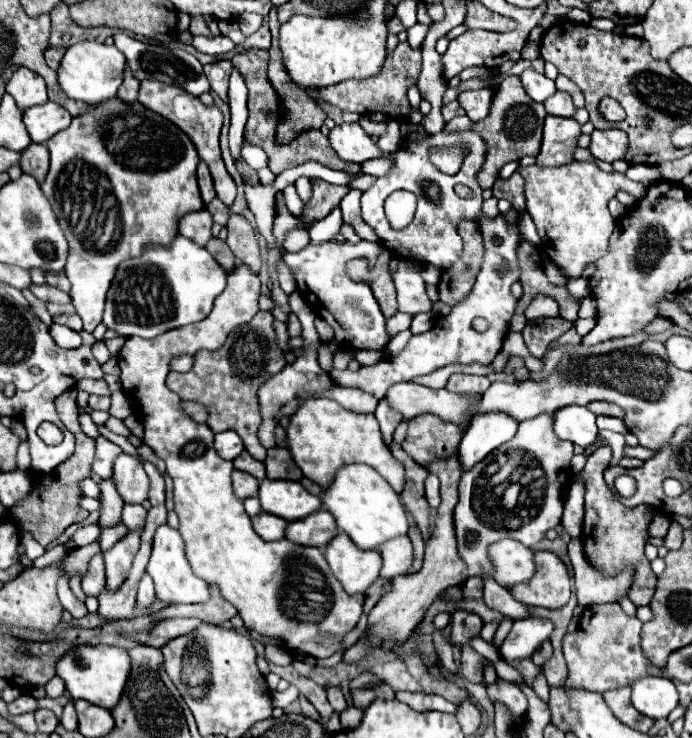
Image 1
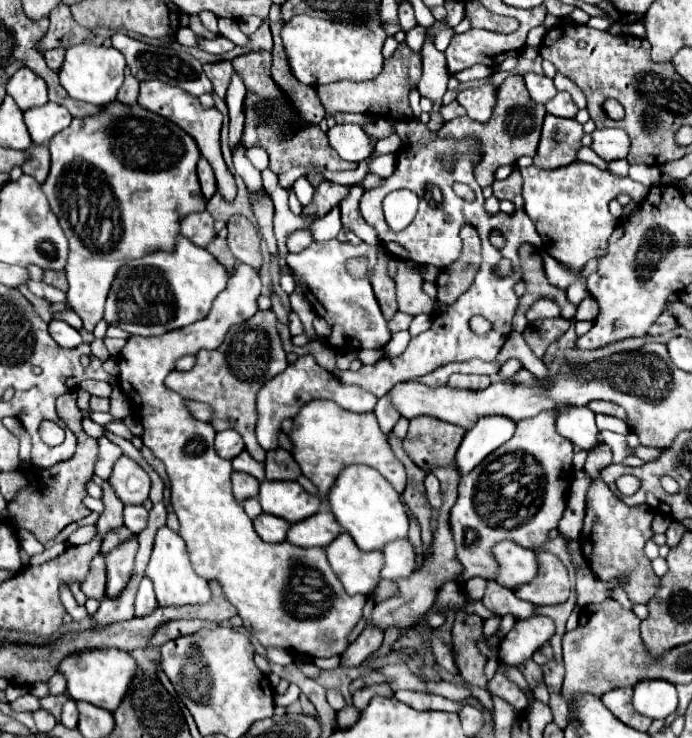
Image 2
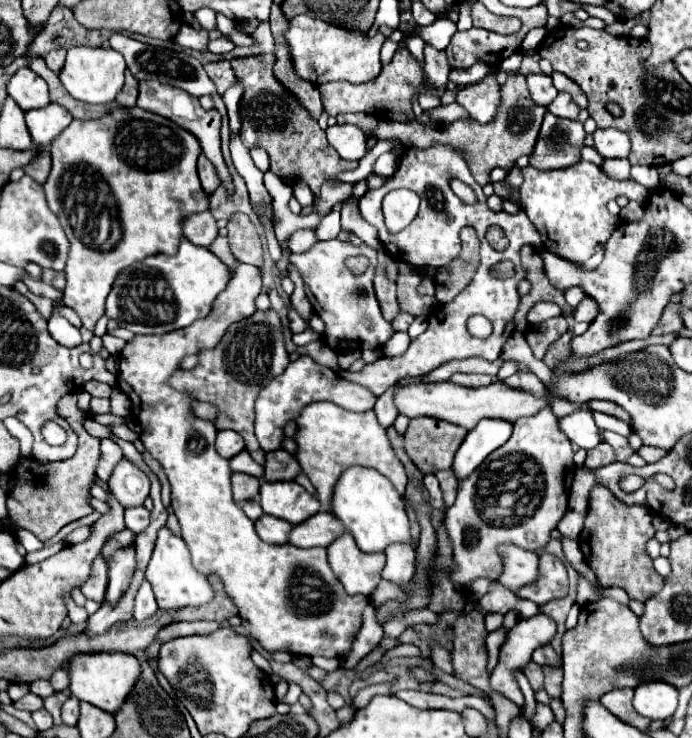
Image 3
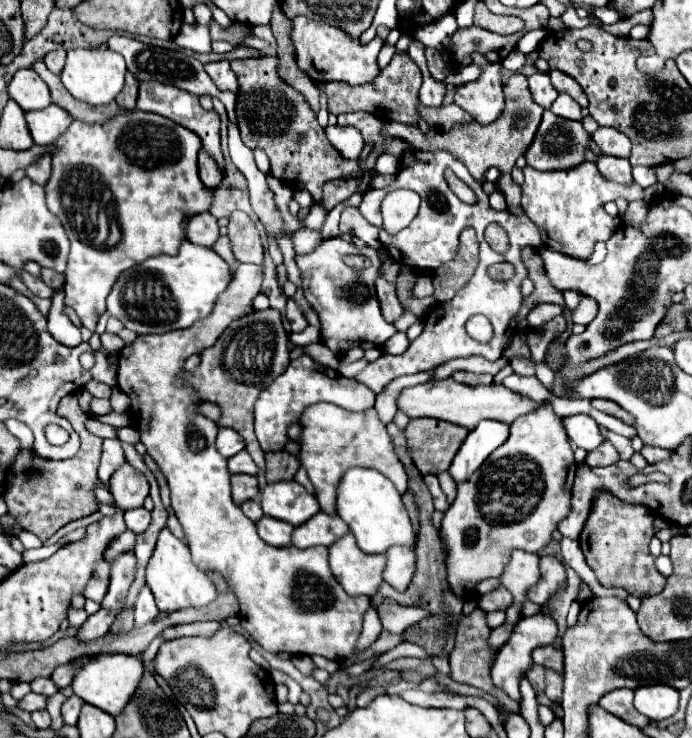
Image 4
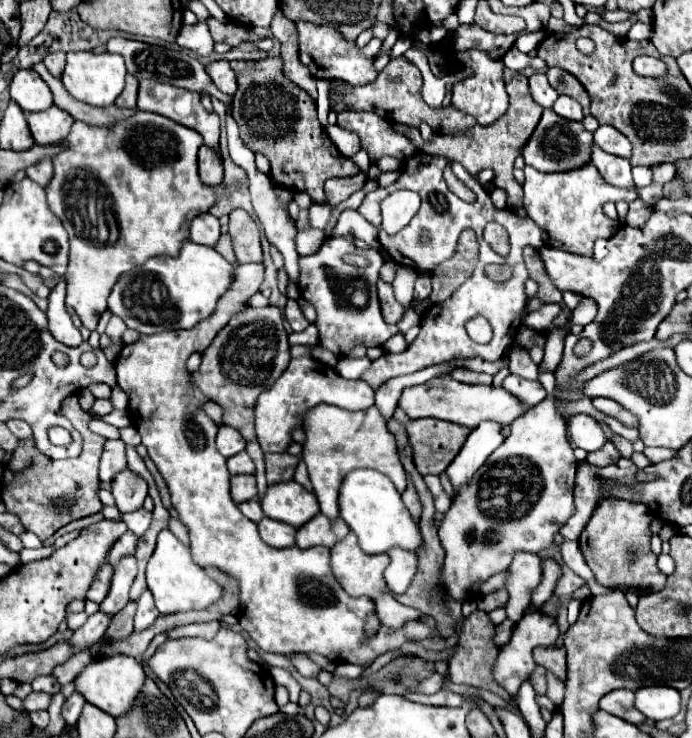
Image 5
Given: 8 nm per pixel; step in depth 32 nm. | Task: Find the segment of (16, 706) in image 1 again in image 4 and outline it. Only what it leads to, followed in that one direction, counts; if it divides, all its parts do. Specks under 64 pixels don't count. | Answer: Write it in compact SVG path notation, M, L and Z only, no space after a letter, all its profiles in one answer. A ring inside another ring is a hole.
M30 692L28 696L24 696L24 698L20 700L20 708L26 710L26 712L44 710L44 708L46 708L46 702L48 702L48 698L46 698L44 694L34 694L34 692Z

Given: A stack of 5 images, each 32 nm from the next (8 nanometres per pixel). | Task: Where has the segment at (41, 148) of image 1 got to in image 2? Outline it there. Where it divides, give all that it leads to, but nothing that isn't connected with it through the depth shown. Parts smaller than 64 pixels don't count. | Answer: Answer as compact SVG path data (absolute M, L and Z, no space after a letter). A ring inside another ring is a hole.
M32 146L30 152L32 152L32 158L28 162L24 162L22 170L24 170L24 174L36 178L42 184L46 180L48 172L50 172L50 152L48 152L48 146Z

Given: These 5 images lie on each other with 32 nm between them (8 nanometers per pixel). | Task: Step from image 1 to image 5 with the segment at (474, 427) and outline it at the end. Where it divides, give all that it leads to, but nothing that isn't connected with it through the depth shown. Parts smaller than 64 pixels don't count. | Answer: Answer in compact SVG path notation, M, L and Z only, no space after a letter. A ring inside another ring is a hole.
M482 422L478 428L474 428L464 444L464 448L458 452L456 460L446 468L448 480L454 488L454 496L458 496L458 490L468 484L474 476L474 472L488 460L488 456L504 442L504 436L500 436L500 424Z

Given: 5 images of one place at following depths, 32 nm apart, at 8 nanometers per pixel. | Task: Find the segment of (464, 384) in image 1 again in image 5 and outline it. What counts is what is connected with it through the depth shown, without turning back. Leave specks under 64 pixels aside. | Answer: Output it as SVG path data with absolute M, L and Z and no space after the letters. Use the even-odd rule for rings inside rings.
M456 368L456 370L452 370L452 376L458 382L466 382L466 384L492 384L490 374L474 372L474 370L468 370L468 368Z

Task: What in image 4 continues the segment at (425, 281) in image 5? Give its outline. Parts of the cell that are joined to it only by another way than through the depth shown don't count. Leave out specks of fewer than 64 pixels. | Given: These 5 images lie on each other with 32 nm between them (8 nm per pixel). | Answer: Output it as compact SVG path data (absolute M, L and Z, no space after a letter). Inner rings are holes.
M420 274L418 280L416 280L416 286L414 286L414 296L416 298L424 298L424 296L432 296L432 280L428 274Z

